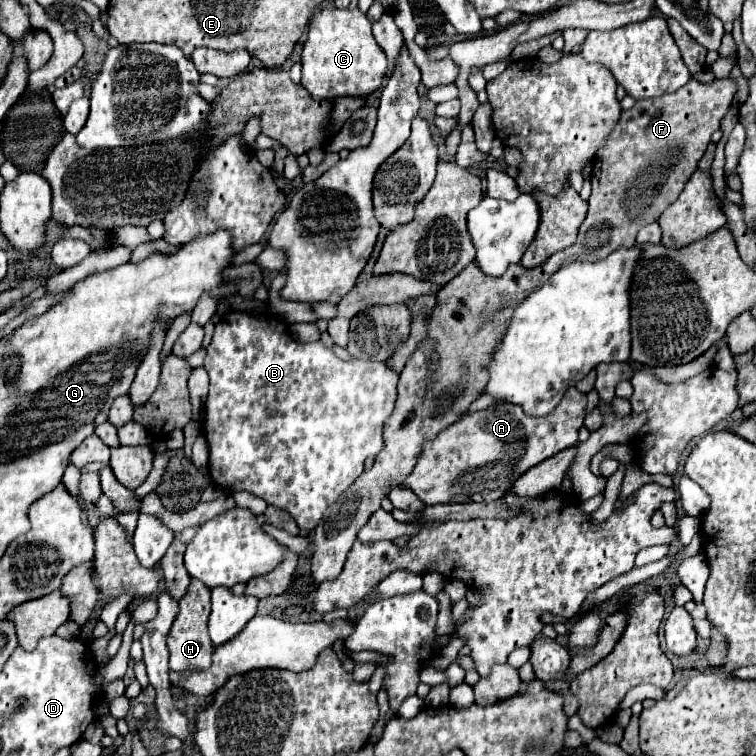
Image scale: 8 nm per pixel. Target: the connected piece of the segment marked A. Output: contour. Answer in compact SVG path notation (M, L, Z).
M569 387L561 403L545 417L529 417L513 403L495 403L489 409L469 413L459 423L443 429L433 441L425 443L423 457L405 479L405 485L425 505L451 503L455 497L457 503L501 499L527 469L577 443L586 405L586 394Z

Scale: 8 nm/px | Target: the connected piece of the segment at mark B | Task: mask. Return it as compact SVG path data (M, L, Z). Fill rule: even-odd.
M231 311L215 325L213 341L211 341L211 345L207 349L207 357L205 357L205 371L209 373L211 385L209 385L209 397L207 397L207 403L205 403L203 429L205 429L207 443L209 443L209 473L211 473L213 481L229 493L249 491L249 493L265 499L269 505L285 509L287 513L291 513L291 517L297 521L297 525L301 529L315 529L317 523L321 521L323 513L327 511L327 507L331 503L335 503L339 499L339 495L363 473L365 459L373 457L381 451L381 447L383 447L381 429L383 429L385 419L389 417L389 413L395 407L397 379L399 379L399 375L393 373L391 369L387 369L385 363L363 361L363 359L343 361L343 359L335 357L335 353L331 349L327 349L321 341L317 341L317 343L297 343L287 333L287 329L283 327L281 321L277 321L271 315L251 313L251 311Z

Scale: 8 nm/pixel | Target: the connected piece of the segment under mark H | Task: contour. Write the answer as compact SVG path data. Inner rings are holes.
M191 581L187 595L179 601L179 615L167 636L169 649L169 669L179 673L191 673L191 671L205 671L211 663L211 655L215 645L211 643L208 633L208 619L211 612L211 590L207 585L201 585L199 581Z

